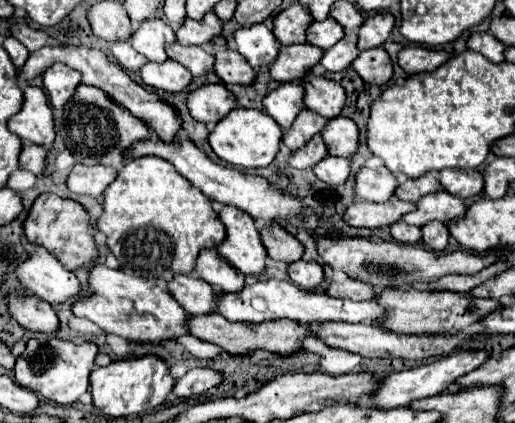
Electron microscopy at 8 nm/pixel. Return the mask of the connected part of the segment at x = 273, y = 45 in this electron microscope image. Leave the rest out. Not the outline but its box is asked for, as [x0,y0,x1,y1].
[235,24,279,70]

